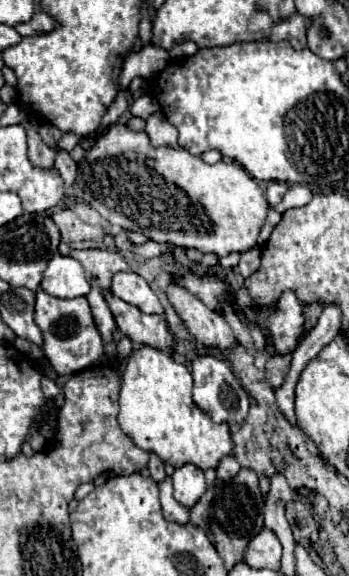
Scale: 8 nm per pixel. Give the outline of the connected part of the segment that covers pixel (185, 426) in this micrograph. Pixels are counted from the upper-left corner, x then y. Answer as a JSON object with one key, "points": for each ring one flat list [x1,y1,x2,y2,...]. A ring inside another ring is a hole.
{"points":[[142,345,128,357,128,363,122,373,120,389,120,427,134,439,134,443,144,451,154,451,164,463,174,467,192,463,200,469,216,469,222,457,234,455,234,441,228,423,214,423,206,411,200,411,192,401,193,379,186,365,178,363,172,355,148,345]]}

